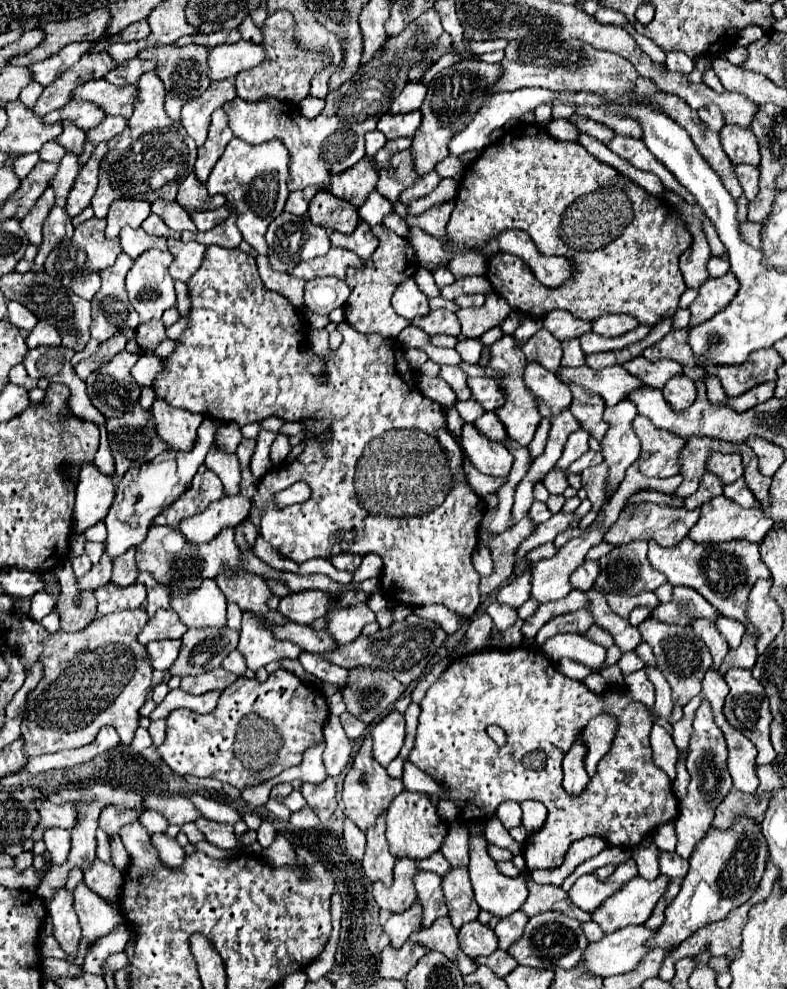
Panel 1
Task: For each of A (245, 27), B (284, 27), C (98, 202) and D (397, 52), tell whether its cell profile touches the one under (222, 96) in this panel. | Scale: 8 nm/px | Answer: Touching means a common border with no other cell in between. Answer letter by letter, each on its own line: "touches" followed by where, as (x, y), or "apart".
A: apart
B: touches (234, 87)
C: touches (188, 135)
D: touches (227, 101)

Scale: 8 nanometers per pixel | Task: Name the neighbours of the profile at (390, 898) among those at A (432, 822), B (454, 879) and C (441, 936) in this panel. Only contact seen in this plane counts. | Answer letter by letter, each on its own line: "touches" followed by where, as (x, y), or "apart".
A: touches (407, 858)
B: apart
C: apart

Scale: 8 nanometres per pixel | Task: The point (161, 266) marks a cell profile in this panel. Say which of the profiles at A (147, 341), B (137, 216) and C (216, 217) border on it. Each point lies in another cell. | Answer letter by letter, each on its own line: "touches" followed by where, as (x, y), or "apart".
A: touches (151, 318)
B: apart
C: apart

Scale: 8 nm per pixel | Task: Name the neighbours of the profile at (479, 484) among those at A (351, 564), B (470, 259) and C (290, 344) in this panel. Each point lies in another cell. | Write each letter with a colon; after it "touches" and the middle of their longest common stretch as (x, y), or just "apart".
A: apart
B: apart
C: touches (467, 481)

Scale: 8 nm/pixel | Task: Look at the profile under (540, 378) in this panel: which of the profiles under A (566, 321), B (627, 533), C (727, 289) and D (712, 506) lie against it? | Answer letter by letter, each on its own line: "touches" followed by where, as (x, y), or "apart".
A: apart
B: apart
C: apart
D: apart

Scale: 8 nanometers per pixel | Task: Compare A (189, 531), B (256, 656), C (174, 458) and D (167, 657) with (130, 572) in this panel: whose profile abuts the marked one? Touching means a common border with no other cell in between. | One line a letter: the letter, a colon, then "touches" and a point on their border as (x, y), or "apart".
A: apart
B: apart
C: touches (124, 552)
D: apart

